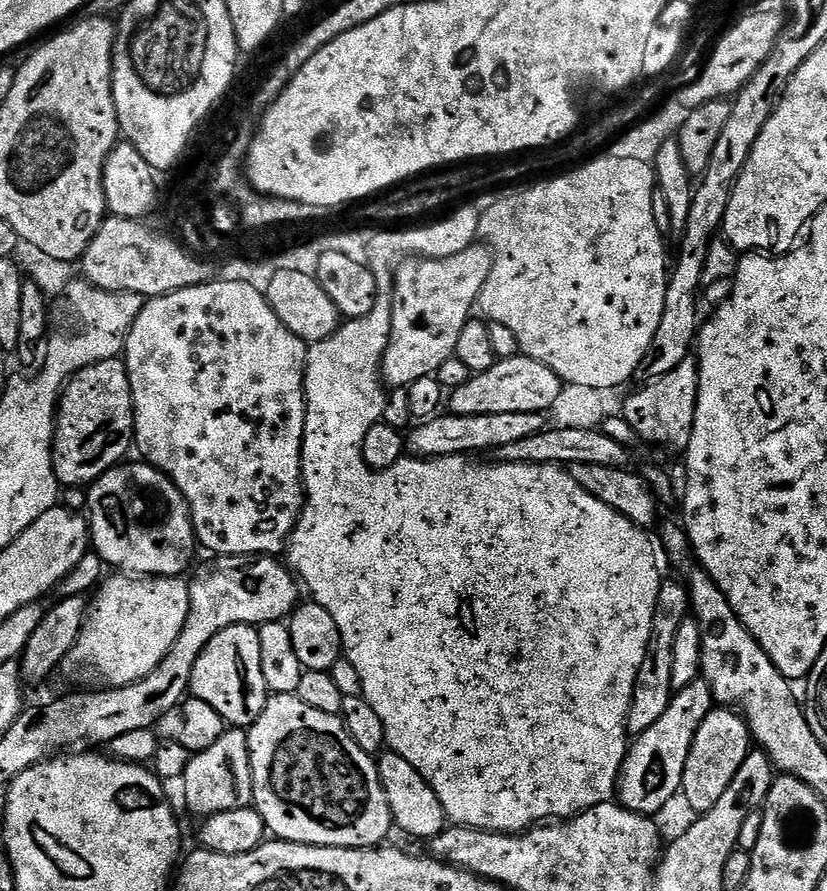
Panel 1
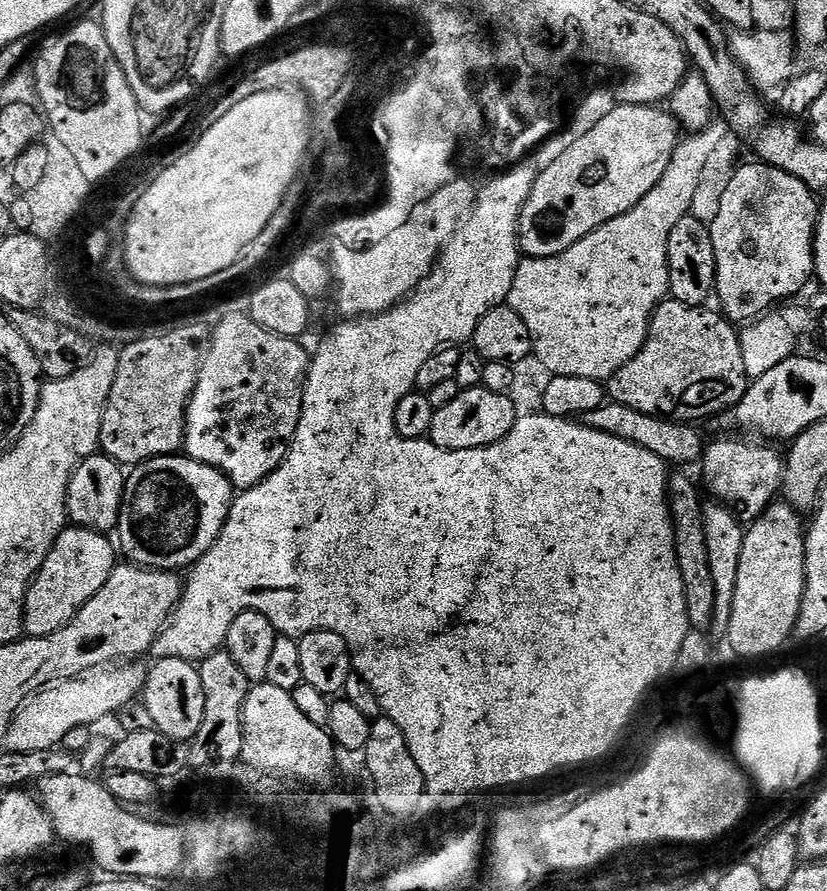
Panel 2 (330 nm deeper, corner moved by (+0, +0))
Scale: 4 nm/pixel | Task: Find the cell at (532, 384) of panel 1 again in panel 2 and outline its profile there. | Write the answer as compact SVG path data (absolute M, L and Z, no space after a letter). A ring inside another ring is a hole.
M483 386L465 388L457 394L454 402L436 409L434 422L430 426L428 436L434 446L444 448L448 452L474 450L504 440L506 434L510 434L510 430L516 425L516 422L514 404L509 396L494 394Z

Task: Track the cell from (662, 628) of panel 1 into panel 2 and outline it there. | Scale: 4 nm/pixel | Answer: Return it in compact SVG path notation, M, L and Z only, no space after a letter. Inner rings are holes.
M716 440L707 445L702 457L704 480L715 499L737 513L741 524L751 526L777 499L776 491L786 480L786 464L768 442L751 444L748 440Z

